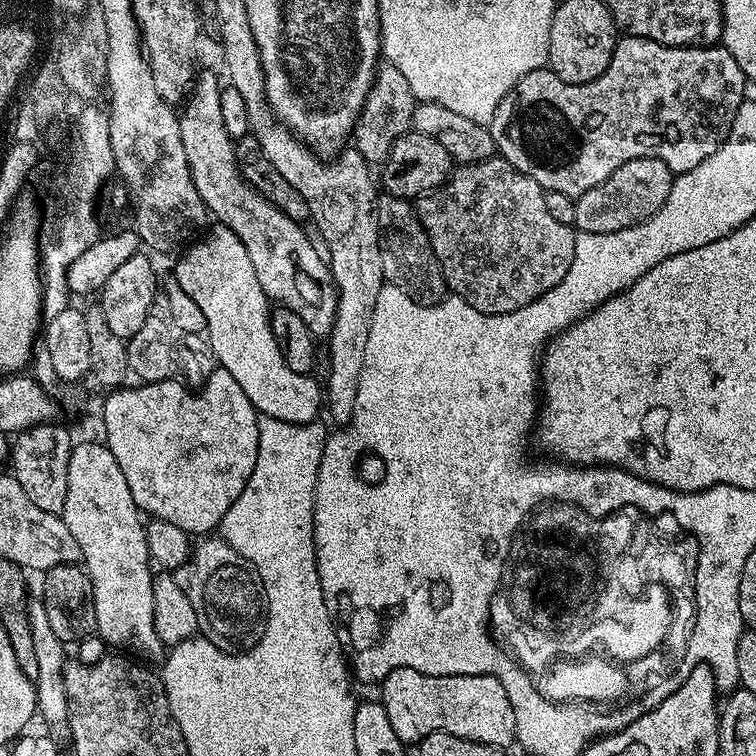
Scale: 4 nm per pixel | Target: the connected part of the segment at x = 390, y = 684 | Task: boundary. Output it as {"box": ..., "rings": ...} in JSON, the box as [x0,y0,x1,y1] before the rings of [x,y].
{"box":[382,668,516,749],"rings":[[[395,668],[382,682],[382,688],[384,688],[382,703],[386,710],[386,718],[390,718],[394,734],[398,734],[398,738],[402,741],[418,742],[426,738],[426,734],[445,732],[458,738],[507,749],[508,743],[516,740],[516,719],[510,706],[510,698],[506,694],[506,686],[502,686],[502,682],[498,682],[498,678],[493,676],[431,676],[413,668]]]}

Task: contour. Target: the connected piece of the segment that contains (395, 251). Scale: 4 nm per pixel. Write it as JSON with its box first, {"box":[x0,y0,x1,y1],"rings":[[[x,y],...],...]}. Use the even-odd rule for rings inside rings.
{"box":[376,194,445,304],"rings":[[[384,194],[379,197],[376,213],[380,223],[380,249],[385,281],[407,292],[413,300],[425,304],[435,304],[445,299],[444,271],[430,246],[430,238],[422,222],[416,217],[415,207],[400,196]]]}

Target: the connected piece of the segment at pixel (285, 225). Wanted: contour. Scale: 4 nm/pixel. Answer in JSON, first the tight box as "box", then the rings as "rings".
{"box":[228,170,336,338],"rings":[[[232,170],[228,176],[228,217],[229,228],[242,238],[242,246],[246,246],[246,254],[250,254],[250,262],[254,266],[254,274],[258,274],[258,282],[267,294],[269,301],[294,310],[302,322],[317,338],[327,337],[334,326],[336,318],[336,284],[332,280],[332,270],[328,261],[318,249],[312,245],[312,240],[303,231],[301,225],[295,224],[280,208],[275,208],[266,198],[262,198],[245,182],[239,171]]]}

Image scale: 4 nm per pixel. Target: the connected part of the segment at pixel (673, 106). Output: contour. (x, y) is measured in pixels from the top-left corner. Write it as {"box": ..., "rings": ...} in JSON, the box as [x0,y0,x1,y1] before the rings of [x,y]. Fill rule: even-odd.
{"box":[490,34,745,198],"rings":[[[624,34],[617,39],[610,66],[590,82],[567,84],[547,67],[523,76],[498,102],[490,131],[496,152],[510,166],[534,178],[545,192],[558,190],[558,194],[575,198],[606,182],[618,166],[634,158],[658,158],[670,166],[673,174],[694,170],[698,162],[706,162],[732,132],[738,106],[745,101],[745,81],[742,66],[723,46],[675,48]]]}

